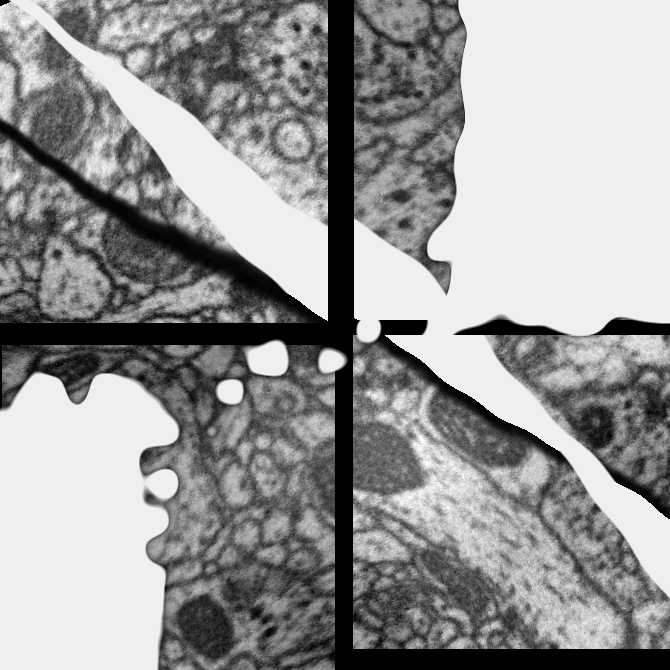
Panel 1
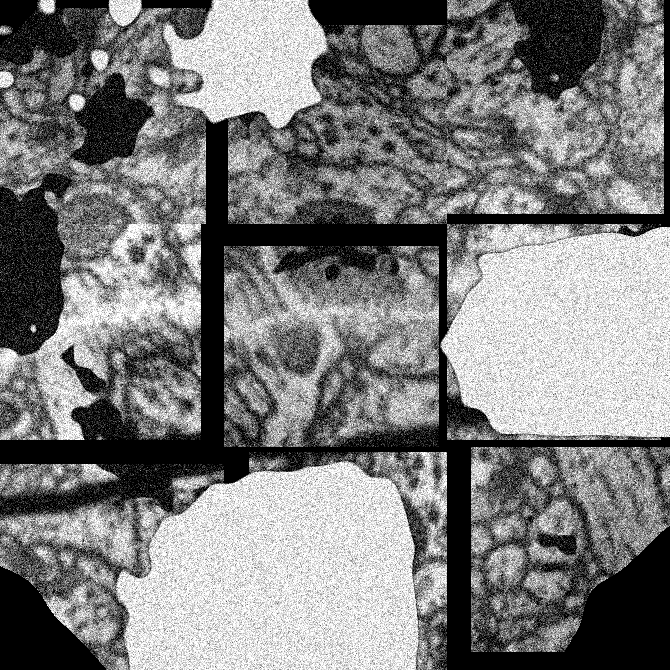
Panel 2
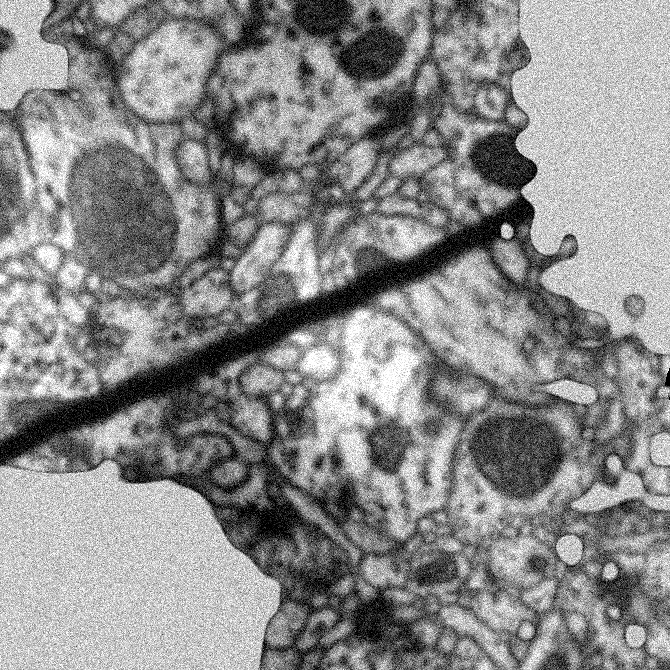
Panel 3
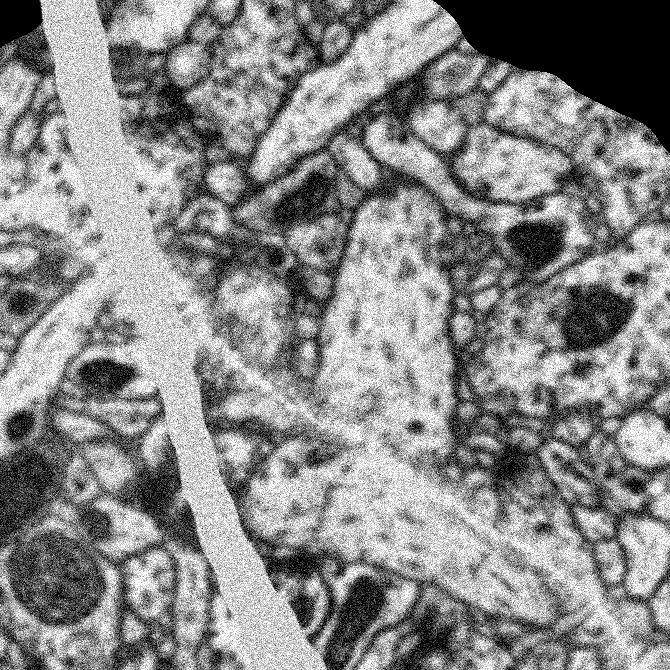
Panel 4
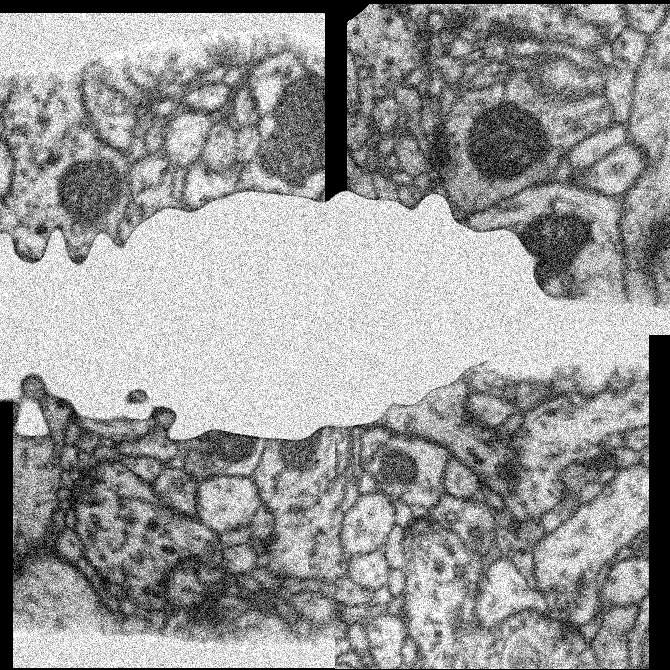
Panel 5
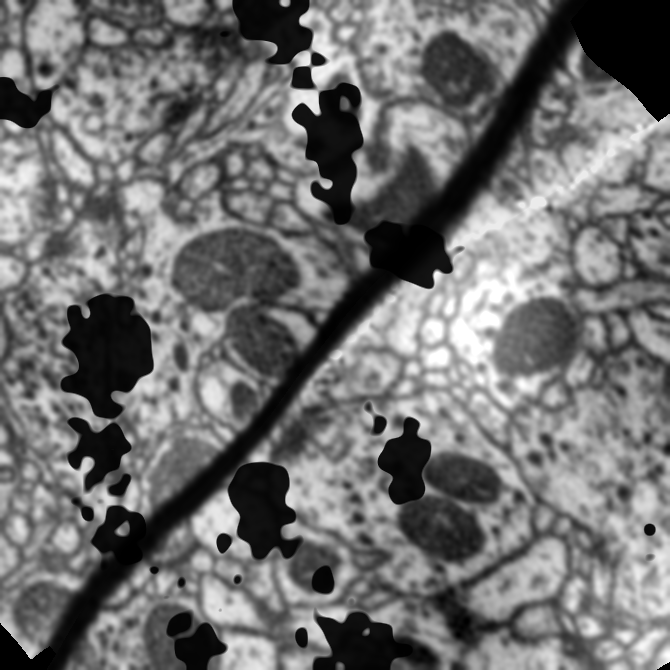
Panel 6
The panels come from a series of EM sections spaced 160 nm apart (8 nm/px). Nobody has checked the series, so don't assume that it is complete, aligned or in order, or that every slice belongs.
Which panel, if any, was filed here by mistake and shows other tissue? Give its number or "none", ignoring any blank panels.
none

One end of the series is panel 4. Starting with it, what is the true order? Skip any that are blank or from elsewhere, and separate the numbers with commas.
4, 5, 2, 3, 6, 1

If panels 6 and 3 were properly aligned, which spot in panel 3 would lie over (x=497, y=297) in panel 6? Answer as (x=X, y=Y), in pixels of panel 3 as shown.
(x=482, y=189)

